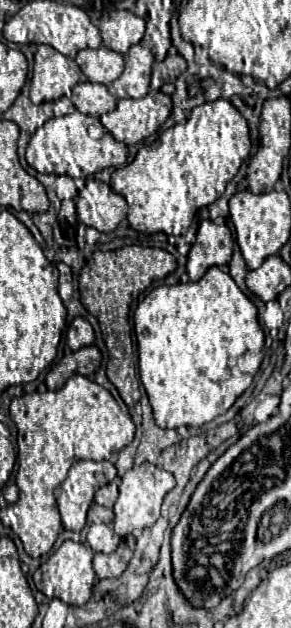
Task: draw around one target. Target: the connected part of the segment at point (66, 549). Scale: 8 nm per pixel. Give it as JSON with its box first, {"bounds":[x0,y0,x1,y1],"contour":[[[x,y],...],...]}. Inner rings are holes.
{"bounds":[33,541,95,605],"contour":[[[65,541],[34,573],[33,582],[36,588],[45,593],[49,599],[57,597],[67,605],[85,605],[91,599],[93,581],[95,581],[95,571],[91,567],[91,561],[93,561],[91,547],[75,541]]]}

